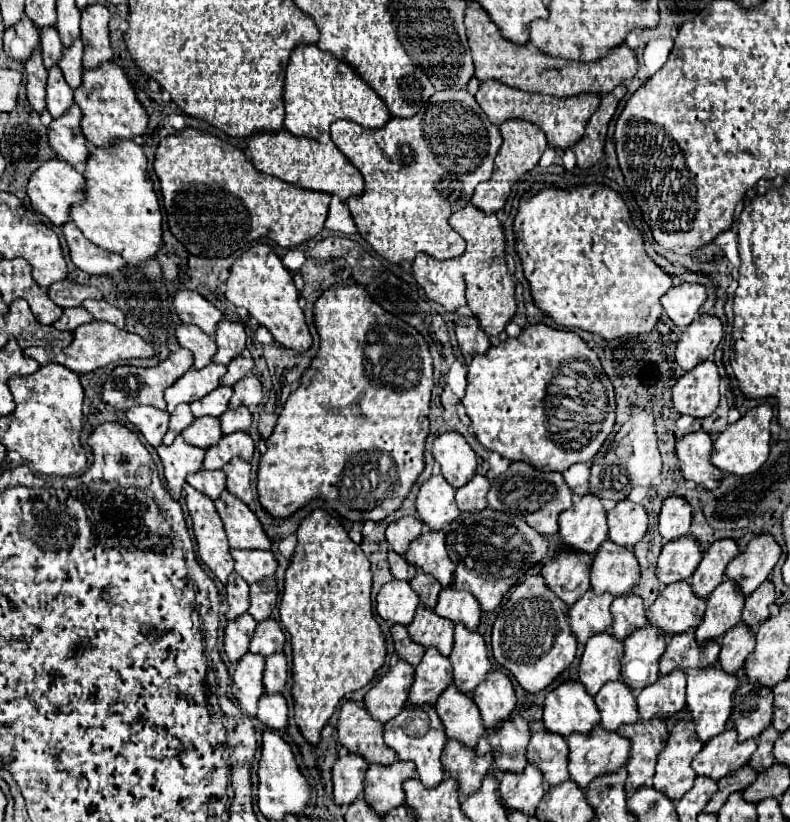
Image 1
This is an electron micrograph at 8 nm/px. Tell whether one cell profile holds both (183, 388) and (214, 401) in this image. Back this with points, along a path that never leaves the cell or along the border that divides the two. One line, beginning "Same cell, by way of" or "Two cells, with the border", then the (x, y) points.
Two cells, with the border (190, 405), (195, 400), (200, 400), (201, 398), (203, 398), (203, 396), (209, 394), (209, 392), (216, 390), (217, 386), (220, 385)

